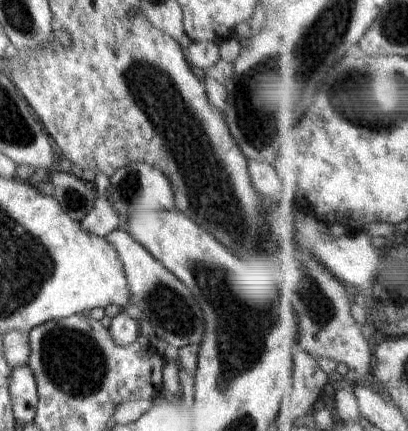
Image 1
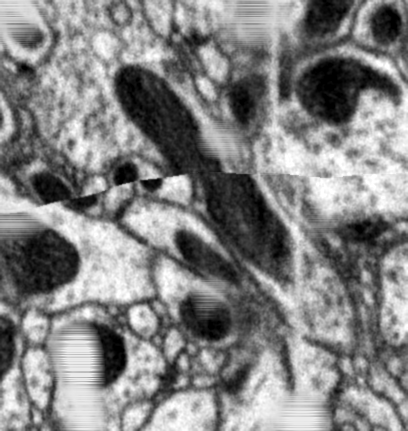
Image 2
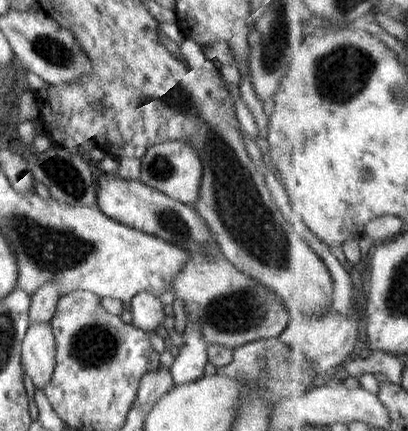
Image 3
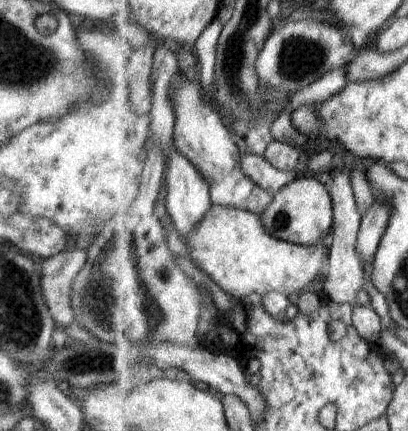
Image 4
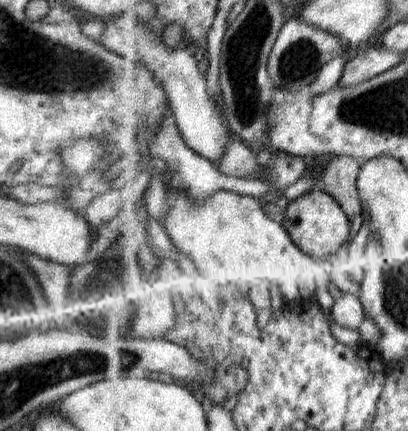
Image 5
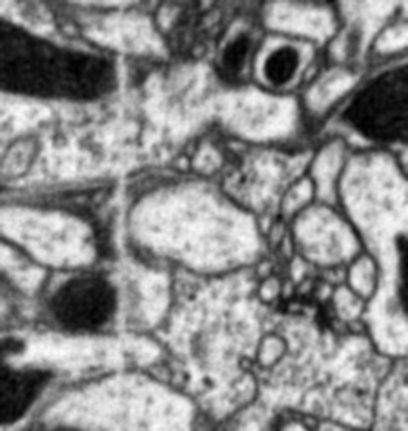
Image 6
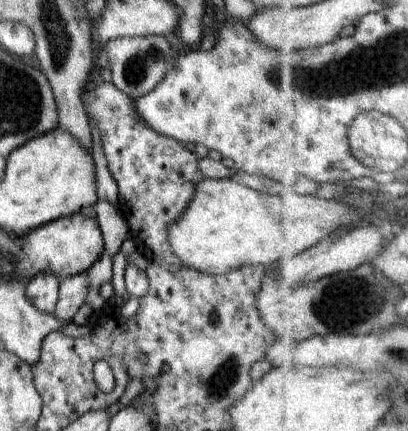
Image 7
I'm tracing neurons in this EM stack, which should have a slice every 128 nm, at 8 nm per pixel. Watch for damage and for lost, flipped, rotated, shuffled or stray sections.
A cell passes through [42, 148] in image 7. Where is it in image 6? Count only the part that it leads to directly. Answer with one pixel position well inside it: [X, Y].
[399, 223]

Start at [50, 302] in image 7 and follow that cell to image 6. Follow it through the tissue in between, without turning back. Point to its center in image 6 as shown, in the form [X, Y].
[360, 278]

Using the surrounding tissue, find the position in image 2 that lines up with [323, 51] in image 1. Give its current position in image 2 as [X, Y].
[311, 52]

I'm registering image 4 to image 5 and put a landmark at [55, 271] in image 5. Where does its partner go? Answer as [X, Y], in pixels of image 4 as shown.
[47, 272]

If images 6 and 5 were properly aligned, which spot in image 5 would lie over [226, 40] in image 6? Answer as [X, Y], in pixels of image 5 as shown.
[234, 38]

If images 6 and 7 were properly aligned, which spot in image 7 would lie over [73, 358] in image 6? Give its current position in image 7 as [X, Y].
[334, 358]

